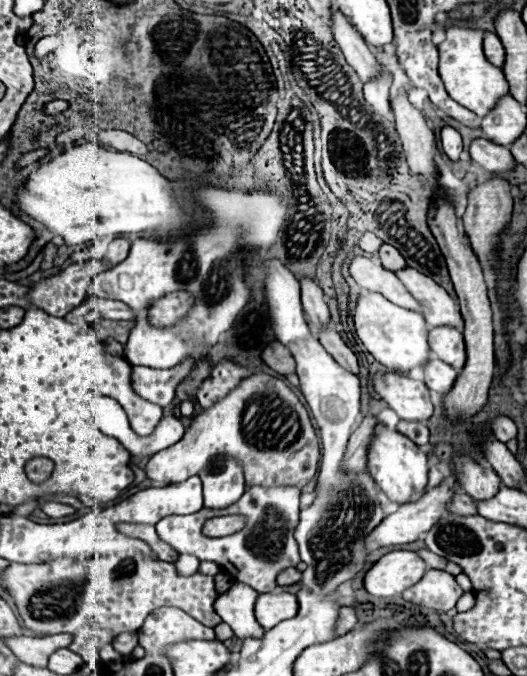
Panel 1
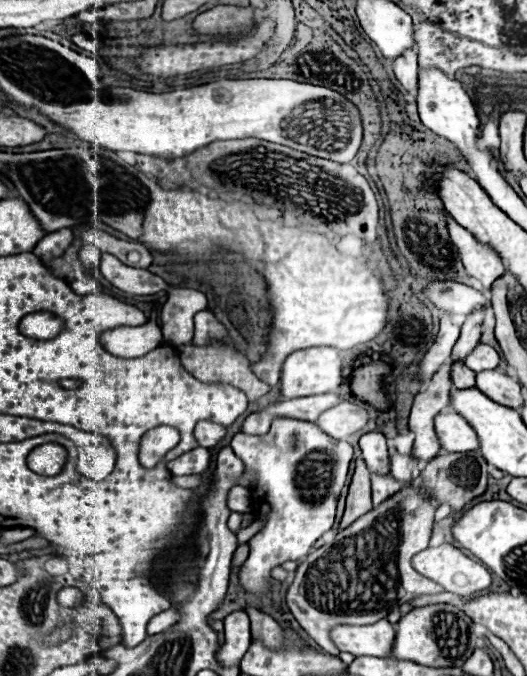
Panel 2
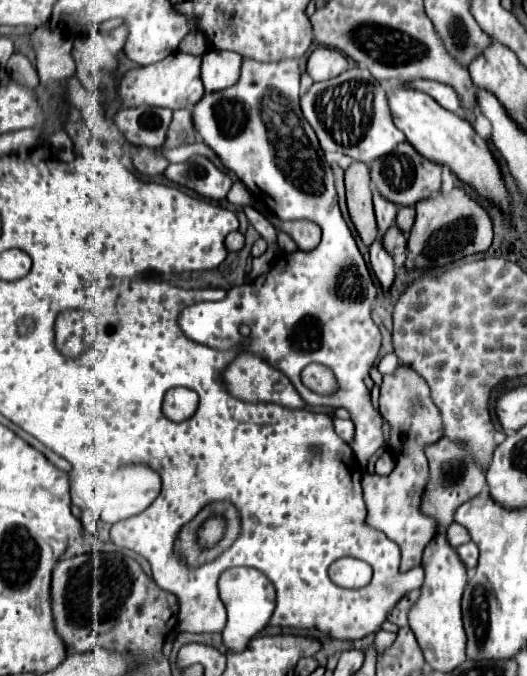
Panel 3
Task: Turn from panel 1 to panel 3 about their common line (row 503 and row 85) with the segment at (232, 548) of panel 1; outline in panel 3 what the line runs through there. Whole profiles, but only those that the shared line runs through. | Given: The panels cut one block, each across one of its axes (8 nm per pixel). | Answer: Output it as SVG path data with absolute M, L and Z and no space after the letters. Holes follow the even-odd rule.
M244 60L238 84L224 92L204 94L204 98L192 108L192 118L194 118L196 132L214 150L220 162L230 172L234 172L236 178L242 184L246 184L246 188L252 194L262 194L270 210L280 220L304 218L316 222L322 228L322 242L316 250L310 252L298 250L287 257L286 254L282 254L272 264L272 268L254 282L230 288L228 296L222 302L198 302L186 306L178 316L178 326L184 332L184 336L188 336L190 340L216 350L228 350L238 342L242 344L238 330L242 324L250 326L252 332L246 338L246 344L242 344L244 350L250 350L262 356L264 360L268 360L274 368L280 368L296 386L296 390L300 392L300 396L308 406L346 408L352 414L352 420L356 424L356 436L350 442L350 446L358 462L364 464L384 444L382 418L374 410L364 384L364 378L370 374L370 368L374 366L382 344L382 334L372 320L372 304L378 298L378 290L356 246L354 234L348 228L346 220L342 218L338 196L334 190L332 168L324 160L324 152L318 144L314 130L302 116L298 86L300 86L300 70L296 60L282 60L270 64ZM312 362L324 364L328 370L332 370L338 382L338 390L332 392L332 396L320 396L318 392L312 392L302 384L300 372Z

